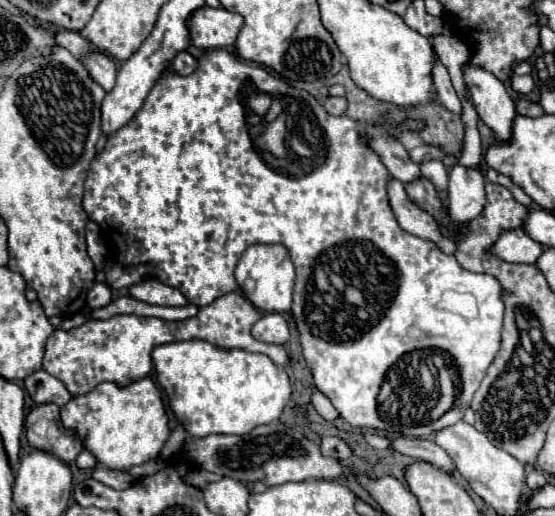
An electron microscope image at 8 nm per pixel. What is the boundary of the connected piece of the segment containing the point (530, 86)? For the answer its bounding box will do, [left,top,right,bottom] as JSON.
[511,75,535,95]

